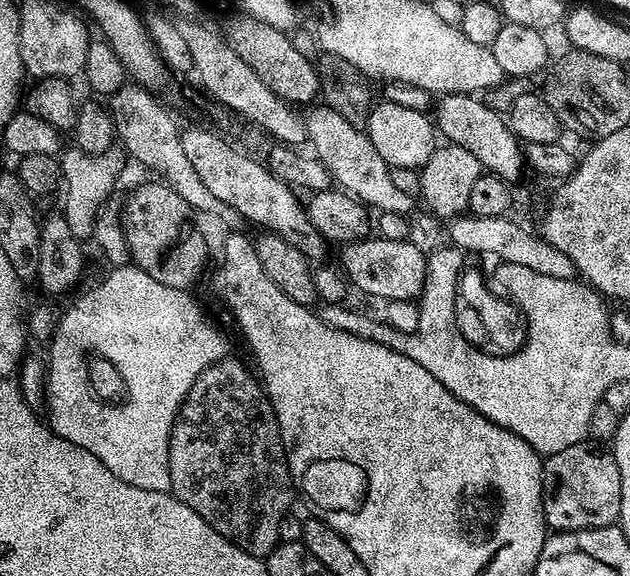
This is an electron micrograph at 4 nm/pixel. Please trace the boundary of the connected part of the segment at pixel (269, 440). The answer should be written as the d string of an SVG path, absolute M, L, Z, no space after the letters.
M231 359L218 360L206 368L179 409L169 446L170 491L185 502L185 506L201 514L217 534L249 554L266 558L280 543L279 523L291 504L293 481L287 469L287 450L282 436L270 423L267 425L263 421L255 405L250 374L239 361Z

